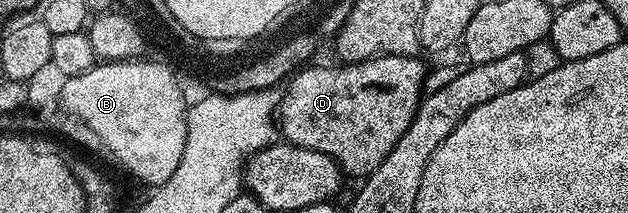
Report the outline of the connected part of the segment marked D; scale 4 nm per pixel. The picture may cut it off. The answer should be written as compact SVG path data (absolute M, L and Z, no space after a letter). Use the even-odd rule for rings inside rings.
M389 55L370 57L355 65L343 63L338 66L340 69L315 64L300 69L286 82L279 98L278 132L282 136L284 133L290 144L329 155L348 178L366 179L370 173L377 171L377 167L381 167L381 163L385 163L385 155L397 147L397 139L409 131L409 123L413 123L415 112L419 110L419 103L425 96L423 80L427 77L427 69L419 60L418 56Z

